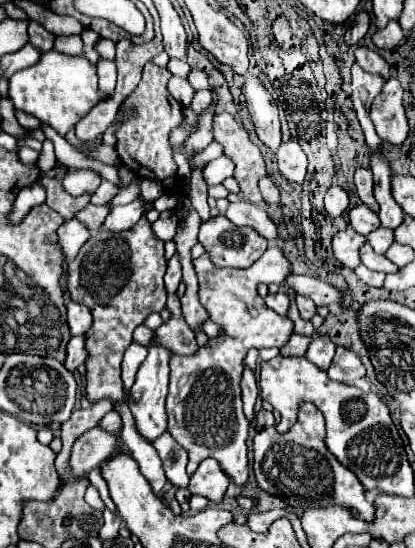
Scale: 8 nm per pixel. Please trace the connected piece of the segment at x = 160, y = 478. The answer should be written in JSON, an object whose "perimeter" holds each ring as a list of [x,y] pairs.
{"perimeter":[[[120,401],[114,405],[114,409],[120,413],[122,417],[122,439],[124,443],[130,447],[132,451],[132,457],[136,459],[136,463],[140,465],[140,471],[142,475],[148,479],[148,483],[152,485],[152,491],[154,493],[160,493],[162,487],[166,485],[166,475],[164,475],[164,469],[162,469],[162,461],[158,457],[158,451],[152,447],[152,443],[148,439],[144,439],[136,425],[134,425],[134,417],[128,409],[128,401]]]}

